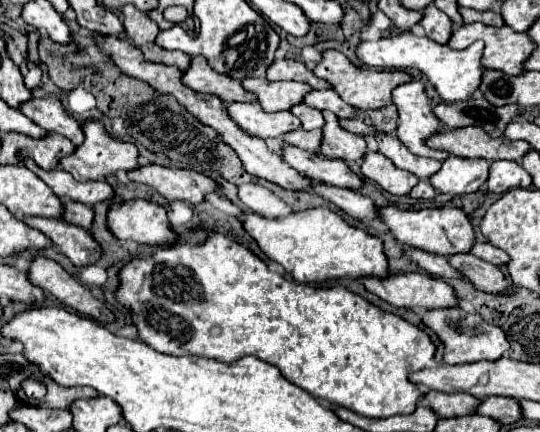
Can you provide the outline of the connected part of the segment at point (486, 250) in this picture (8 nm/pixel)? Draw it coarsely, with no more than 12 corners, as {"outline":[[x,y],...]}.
{"outline":[[490,243],[472,245],[470,253],[502,267],[508,255]]}

